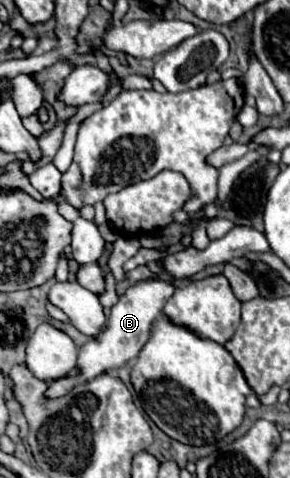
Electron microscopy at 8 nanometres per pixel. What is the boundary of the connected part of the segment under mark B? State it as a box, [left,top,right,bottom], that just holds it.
[47,279,173,397]

